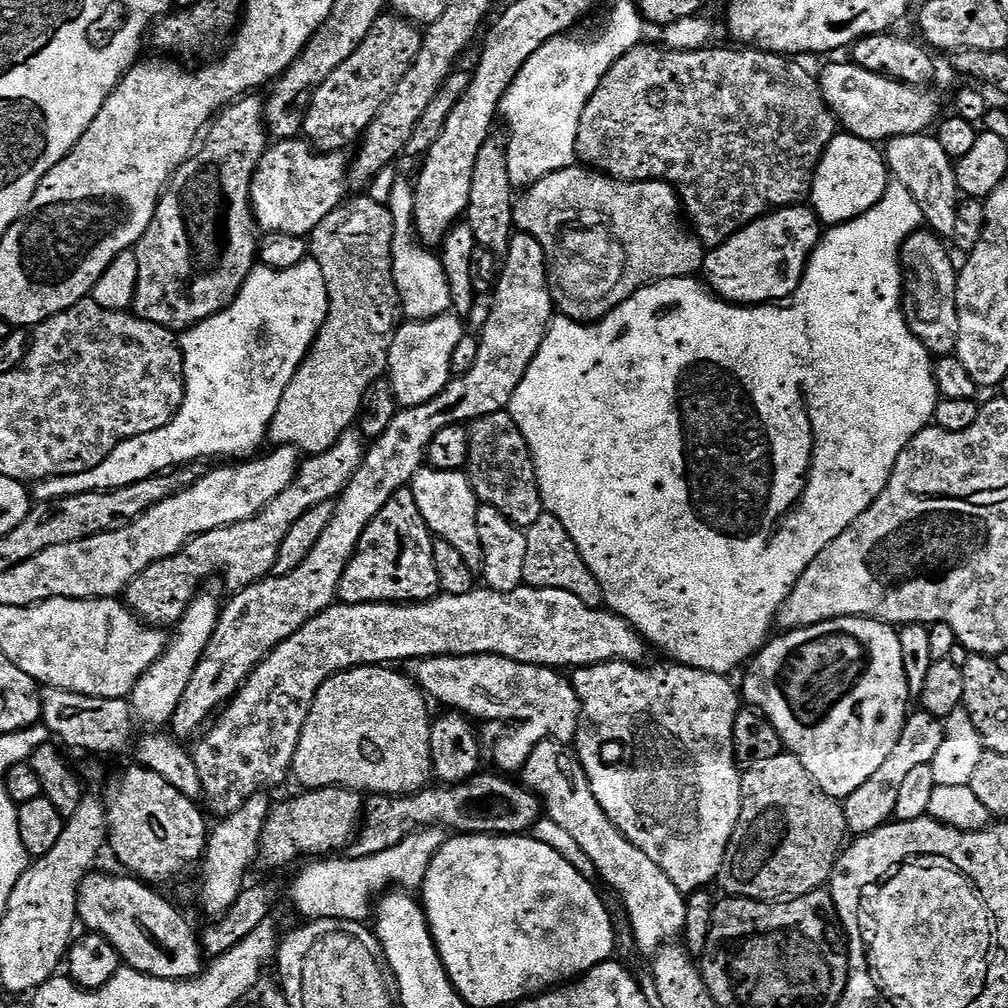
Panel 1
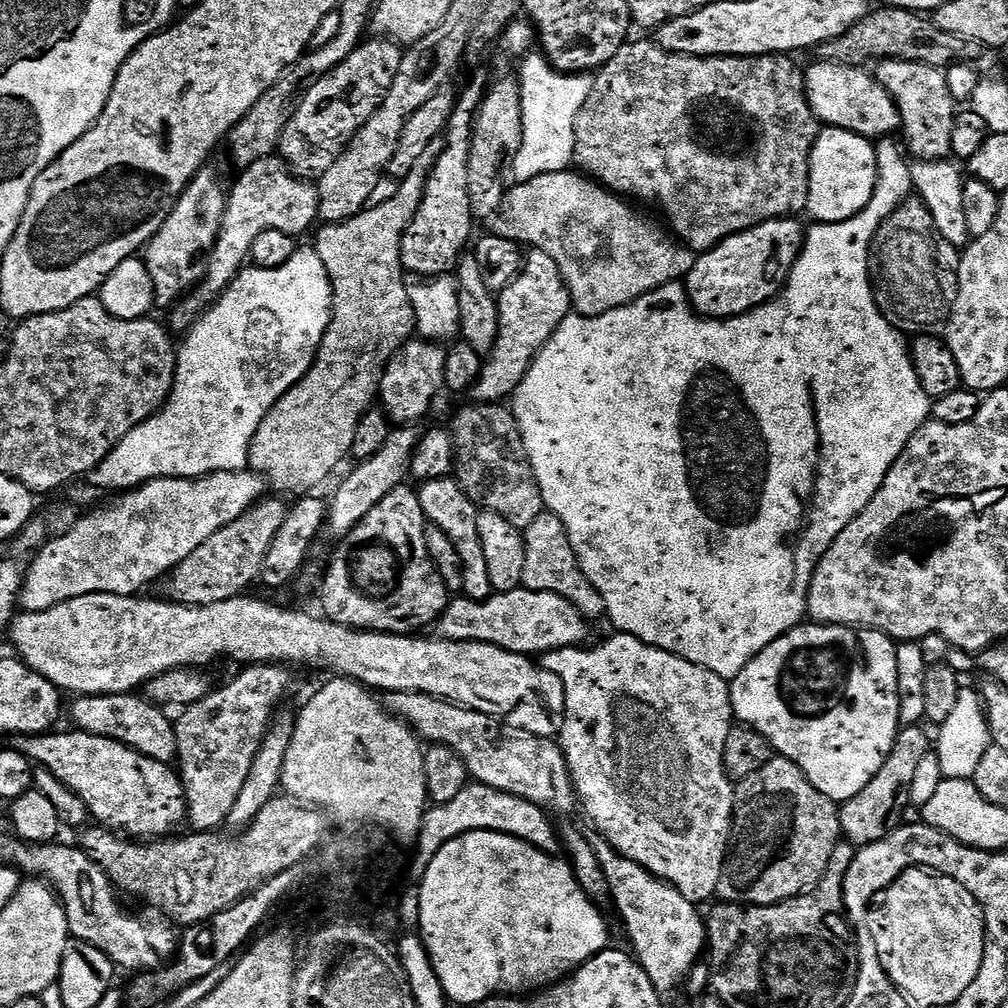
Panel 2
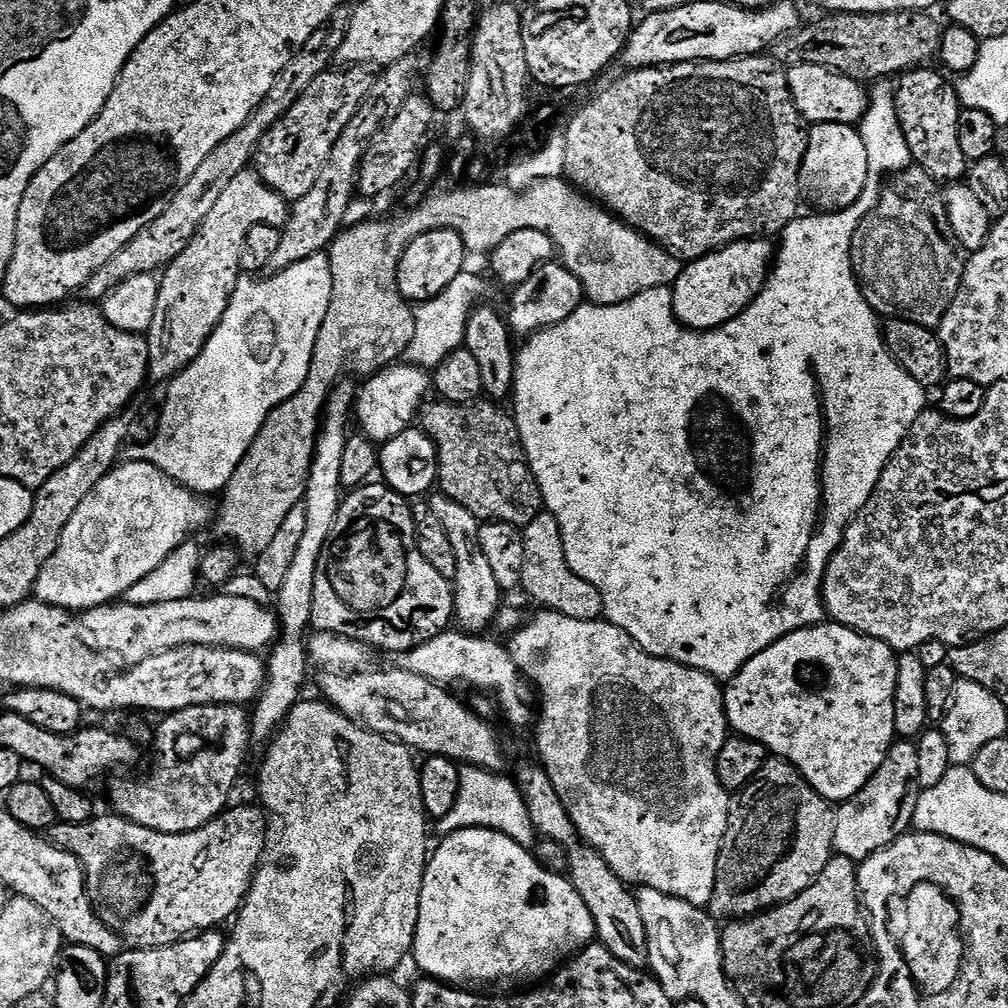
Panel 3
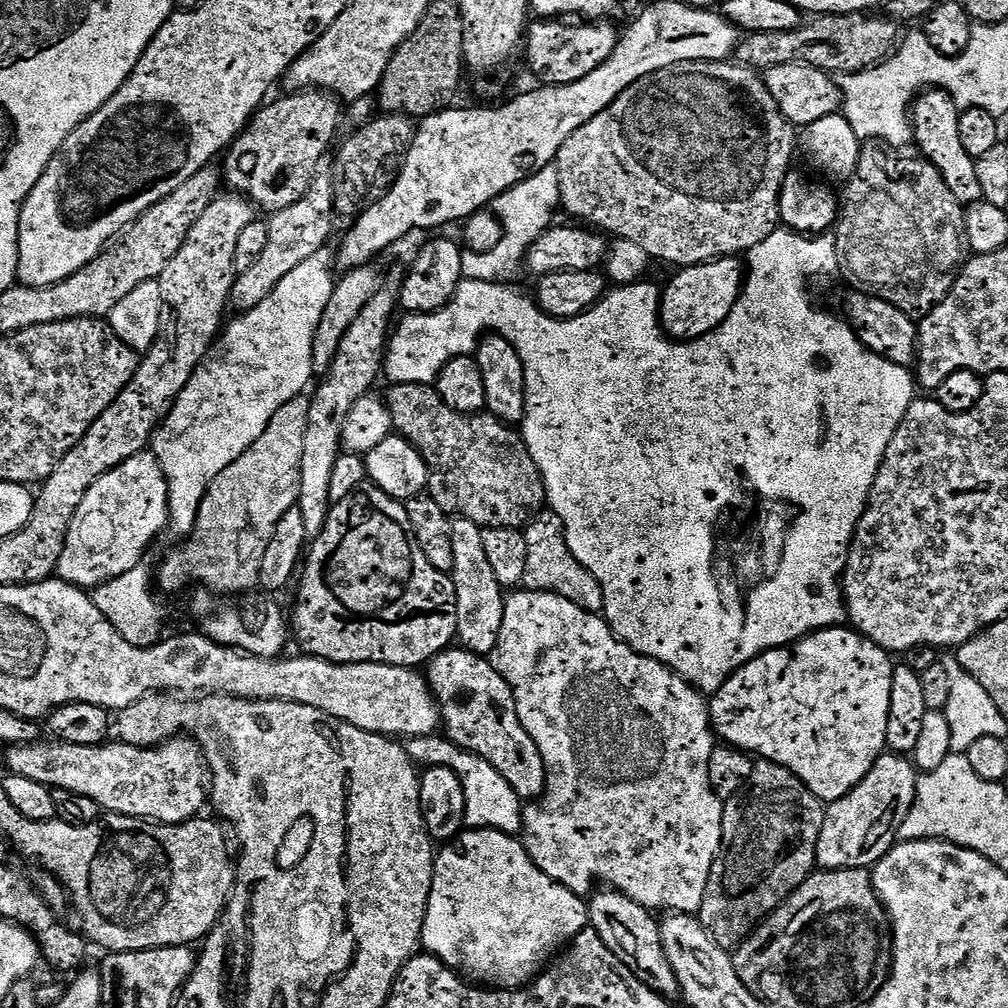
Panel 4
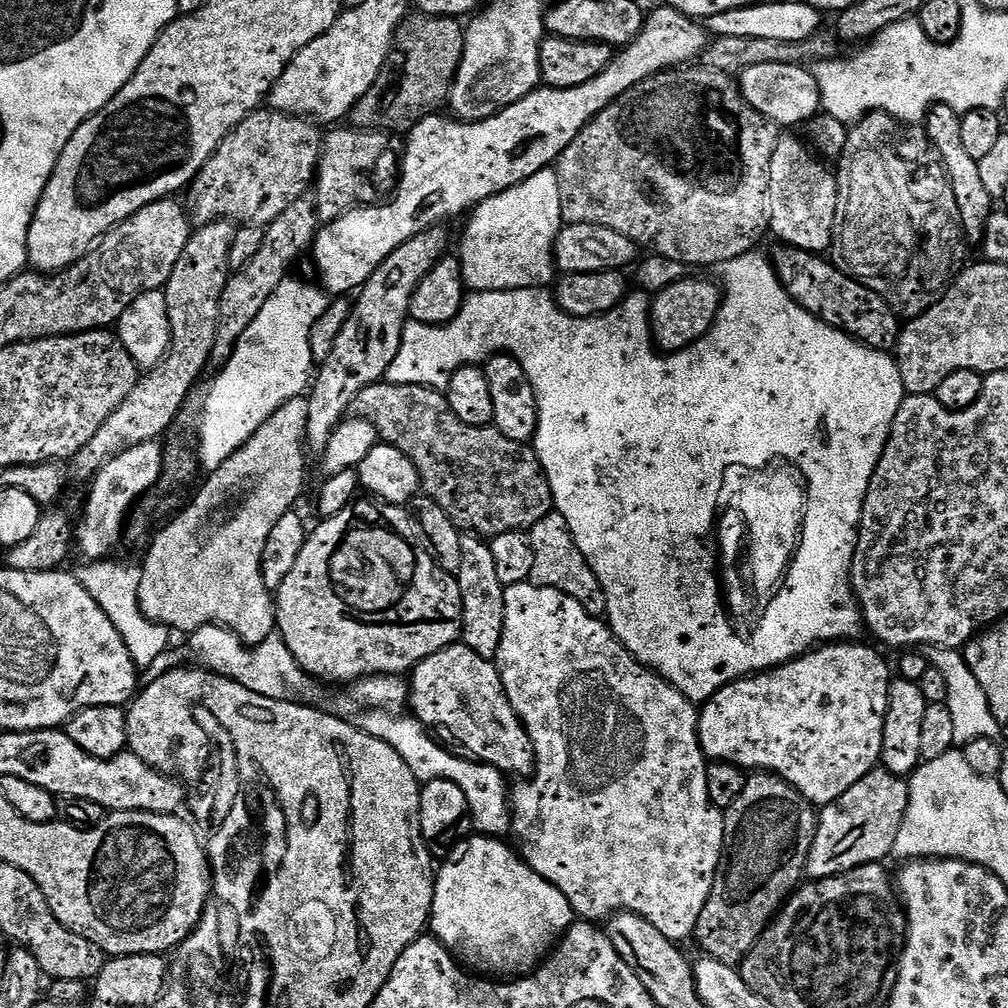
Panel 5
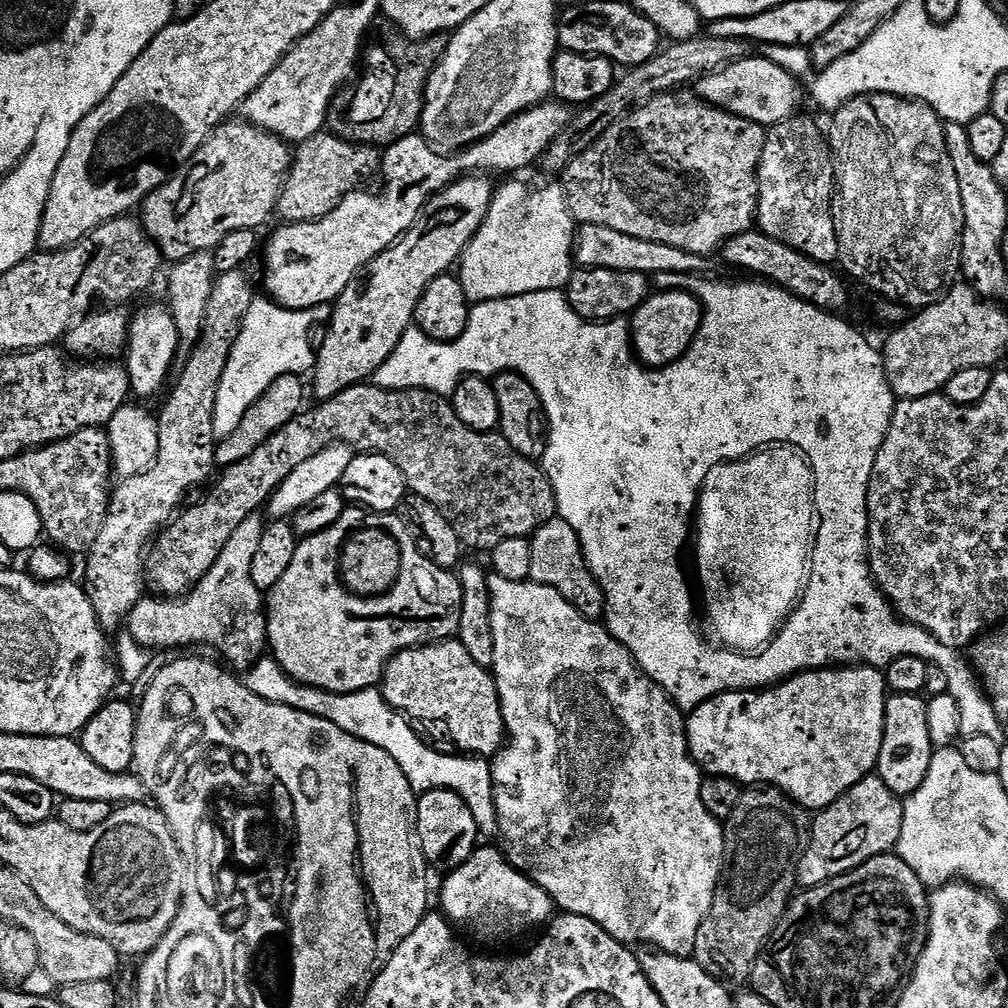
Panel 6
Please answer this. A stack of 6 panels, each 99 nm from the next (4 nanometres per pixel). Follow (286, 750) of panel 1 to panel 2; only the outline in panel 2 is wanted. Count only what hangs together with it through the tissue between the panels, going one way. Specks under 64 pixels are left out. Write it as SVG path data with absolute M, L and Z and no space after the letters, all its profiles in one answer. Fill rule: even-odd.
M521 586L509 592L497 592L489 600L453 599L440 616L439 628L438 636L442 640L486 642L532 658L559 648L583 645L590 624L573 604L566 602L566 598ZM254 664L245 667L225 688L217 687L202 697L198 702L187 705L175 721L176 746L178 749L178 771L184 782L184 796L188 799L187 823L198 832L211 832L221 827L228 819L230 810L234 810L234 802L242 785L246 782L246 774L250 774L250 766L254 766L254 758L262 746L272 724L272 717L277 715L280 703L288 692L292 680L288 677L287 667L278 664Z

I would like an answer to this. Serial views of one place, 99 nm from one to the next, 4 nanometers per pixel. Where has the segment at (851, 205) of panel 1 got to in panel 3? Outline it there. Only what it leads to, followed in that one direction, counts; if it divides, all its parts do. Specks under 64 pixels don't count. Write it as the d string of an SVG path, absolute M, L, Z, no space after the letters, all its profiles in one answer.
M813 124L808 133L808 145L800 171L800 195L813 204L813 209L824 212L838 212L848 208L860 197L868 181L868 159L866 146L862 146L859 131L850 124Z

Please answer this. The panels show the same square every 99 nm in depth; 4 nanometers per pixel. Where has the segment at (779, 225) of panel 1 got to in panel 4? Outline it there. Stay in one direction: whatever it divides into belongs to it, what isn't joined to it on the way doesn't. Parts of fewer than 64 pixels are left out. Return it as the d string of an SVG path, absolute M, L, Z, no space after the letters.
M725 258L722 260L711 260L709 264L695 264L689 268L681 268L675 274L677 276L668 285L663 285L662 288L660 327L671 339L677 342L687 342L710 334L718 326L722 326L722 322L726 322L730 310L734 310L734 306L740 297L740 289L744 286L746 268L739 259Z

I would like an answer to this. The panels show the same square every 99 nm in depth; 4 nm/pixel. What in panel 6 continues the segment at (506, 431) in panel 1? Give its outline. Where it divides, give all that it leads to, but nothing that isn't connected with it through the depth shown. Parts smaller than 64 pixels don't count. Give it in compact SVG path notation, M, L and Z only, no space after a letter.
M365 382L342 390L342 394L334 398L321 400L315 406L317 408L309 407L290 422L286 422L286 426L266 438L266 442L262 442L262 446L258 446L254 454L242 458L236 464L227 465L221 471L224 473L221 474L220 481L218 476L215 483L207 489L208 497L198 501L193 508L185 507L176 516L180 524L242 526L246 518L257 515L267 505L275 489L302 462L309 461L314 454L335 444L348 444L360 454L377 452L380 456L388 456L390 462L394 462L394 466L402 470L402 478L408 484L409 493L426 498L426 502L434 502L434 506L442 510L446 522L454 526L465 549L491 550L498 546L498 542L506 542L506 538L531 537L536 529L553 519L556 501L552 484L545 476L543 467L537 461L527 460L525 456L518 454L518 450L514 450L514 446L510 446L510 442L506 442L499 431L470 430L470 426L466 426L466 422L462 422L462 418L454 414L451 403L436 392L428 392L424 388L390 390Z

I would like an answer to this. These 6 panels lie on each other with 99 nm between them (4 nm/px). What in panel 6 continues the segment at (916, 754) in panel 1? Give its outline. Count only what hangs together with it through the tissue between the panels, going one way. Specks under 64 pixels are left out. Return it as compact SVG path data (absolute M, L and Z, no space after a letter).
M873 774L842 794L820 816L811 821L808 843L796 865L796 882L801 889L816 888L846 874L862 862L891 853L902 834L904 800Z

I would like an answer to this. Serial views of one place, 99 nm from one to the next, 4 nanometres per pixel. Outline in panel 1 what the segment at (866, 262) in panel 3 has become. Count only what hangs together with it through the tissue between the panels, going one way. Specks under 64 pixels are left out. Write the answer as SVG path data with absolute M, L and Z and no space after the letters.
M921 230L904 242L900 262L904 271L904 317L914 335L933 357L951 356L958 346L956 278L958 264L952 261L943 239L931 230Z

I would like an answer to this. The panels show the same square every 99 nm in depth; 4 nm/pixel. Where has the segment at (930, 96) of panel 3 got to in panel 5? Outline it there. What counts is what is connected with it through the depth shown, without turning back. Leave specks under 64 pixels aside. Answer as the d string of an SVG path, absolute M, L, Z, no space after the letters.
M935 104L924 117L922 127L927 132L933 148L940 155L940 163L948 174L948 181L954 190L954 202L958 202L958 214L962 218L967 243L979 245L984 238L984 226L994 211L994 199L981 181L978 160L970 158L965 144L962 143L961 117L961 113L950 110L950 106Z

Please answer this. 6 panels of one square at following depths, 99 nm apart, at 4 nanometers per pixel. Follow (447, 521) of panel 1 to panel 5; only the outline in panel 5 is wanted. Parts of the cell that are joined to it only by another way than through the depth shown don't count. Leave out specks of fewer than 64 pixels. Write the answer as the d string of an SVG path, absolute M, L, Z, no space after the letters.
M475 534L461 535L462 566L458 566L455 578L462 594L462 643L474 654L495 661L498 646L502 646L502 626L504 625L505 584L498 582L494 567L492 545L487 539Z

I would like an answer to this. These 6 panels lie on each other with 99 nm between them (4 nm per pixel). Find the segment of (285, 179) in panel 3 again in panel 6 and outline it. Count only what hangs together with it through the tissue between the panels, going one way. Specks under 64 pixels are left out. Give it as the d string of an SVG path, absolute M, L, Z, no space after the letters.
M243 118L229 119L209 134L183 170L169 176L167 182L146 197L138 209L144 232L165 261L175 262L190 258L190 254L212 252L230 230L263 229L263 224L276 212L284 180L292 169L293 155L289 141L263 132Z

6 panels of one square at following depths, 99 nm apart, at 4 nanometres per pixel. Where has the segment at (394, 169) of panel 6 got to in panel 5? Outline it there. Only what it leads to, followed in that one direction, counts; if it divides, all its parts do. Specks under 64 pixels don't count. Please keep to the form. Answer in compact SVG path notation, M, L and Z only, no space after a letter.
M661 6L647 13L638 38L632 44L623 45L606 70L598 78L582 82L582 86L541 86L524 100L485 120L461 122L444 114L422 118L407 133L408 145L402 148L398 187L391 199L379 206L354 208L317 231L310 256L316 259L319 283L324 291L336 298L348 294L344 292L355 293L364 287L380 263L410 237L437 227L447 216L463 217L486 198L499 196L526 182L538 170L553 167L566 146L619 96L659 72L691 65L695 56L703 57L709 43L710 36L703 23L685 16L677 8Z

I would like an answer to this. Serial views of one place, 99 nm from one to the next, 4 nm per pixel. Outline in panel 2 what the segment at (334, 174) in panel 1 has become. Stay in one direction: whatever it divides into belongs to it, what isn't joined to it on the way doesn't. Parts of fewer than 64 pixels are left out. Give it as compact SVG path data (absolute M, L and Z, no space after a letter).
M283 159L259 160L249 168L243 169L239 175L236 185L233 188L231 185L227 193L228 205L224 208L216 244L206 260L206 275L199 287L175 309L177 312L173 314L173 325L171 324L173 329L174 327L187 329L197 319L198 313L205 305L215 301L220 293L232 285L232 280L249 263L250 246L254 238L262 234L262 230L280 228L282 234L300 238L312 223L317 223L320 211L320 193L317 185L302 180L299 176L293 176Z

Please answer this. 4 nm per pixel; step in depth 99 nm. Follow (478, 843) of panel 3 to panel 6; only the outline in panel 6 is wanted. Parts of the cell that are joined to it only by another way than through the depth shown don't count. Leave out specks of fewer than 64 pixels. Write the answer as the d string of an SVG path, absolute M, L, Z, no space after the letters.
M484 846L477 847L476 851L473 852L471 858L465 862L462 866L451 869L447 873L448 876L444 880L444 885L440 888L440 904L442 907L443 915L447 916L449 921L453 925L461 926L460 924L469 924L474 931L480 936L485 936L488 940L500 940L503 936L520 936L523 932L528 932L531 928L536 928L539 926L547 925L548 921L552 919L554 915L554 905L551 898L546 894L546 890L542 890L530 879L530 877L524 875L523 872L519 872L512 864L508 863L508 859L504 857L504 853L500 851L499 847L492 846L492 848L484 848Z

